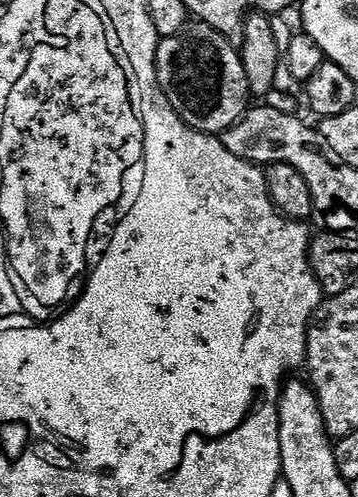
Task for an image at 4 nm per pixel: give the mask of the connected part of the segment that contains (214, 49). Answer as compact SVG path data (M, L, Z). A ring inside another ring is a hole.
M198 20L188 21L176 34L160 41L155 53L155 71L157 84L173 112L189 128L202 134L222 136L243 118L249 109L247 101L253 98L237 47L225 40L221 32Z

